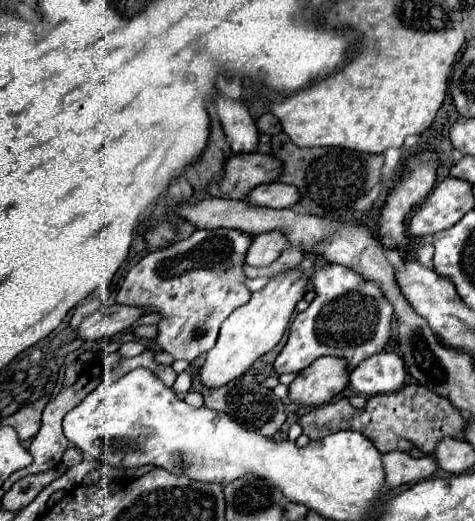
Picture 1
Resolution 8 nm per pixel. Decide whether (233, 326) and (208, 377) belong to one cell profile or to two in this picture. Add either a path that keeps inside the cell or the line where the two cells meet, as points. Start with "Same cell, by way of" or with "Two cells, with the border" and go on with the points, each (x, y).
Same cell, by way of (241, 339)

